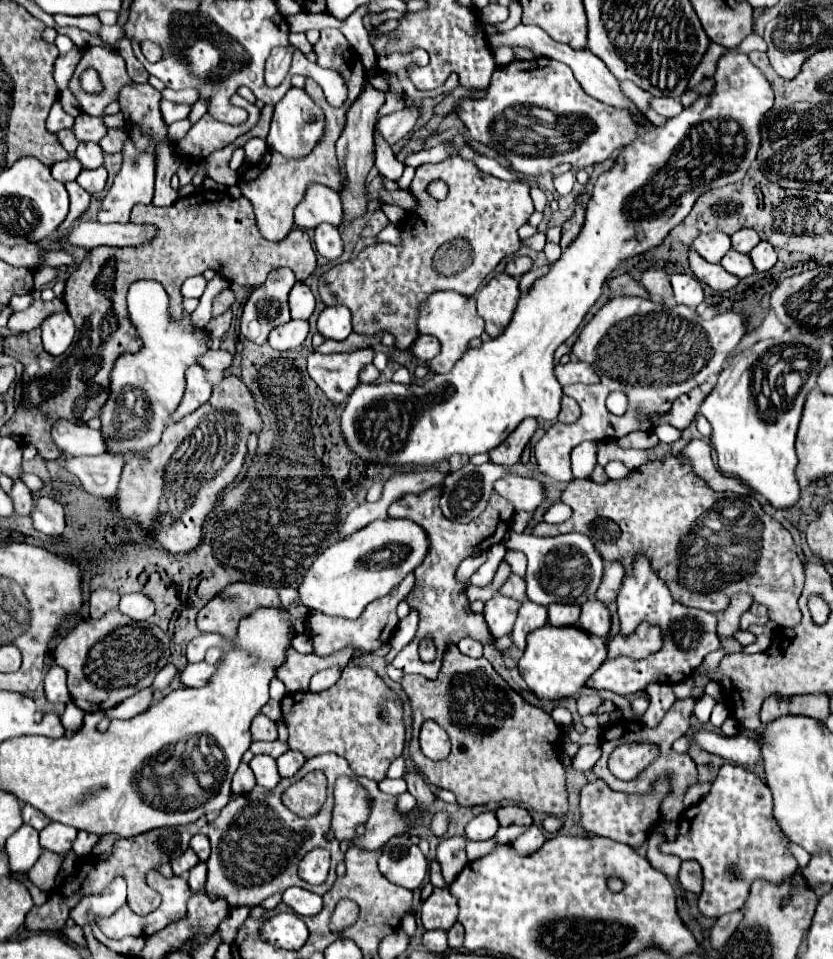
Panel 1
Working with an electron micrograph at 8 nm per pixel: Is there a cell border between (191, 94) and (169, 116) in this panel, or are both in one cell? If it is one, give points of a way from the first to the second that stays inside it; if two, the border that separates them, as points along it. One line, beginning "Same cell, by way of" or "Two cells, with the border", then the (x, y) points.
Two cells, with the border (163, 98), (166, 98), (167, 100), (172, 100), (174, 103), (187, 103), (188, 105), (193, 106)

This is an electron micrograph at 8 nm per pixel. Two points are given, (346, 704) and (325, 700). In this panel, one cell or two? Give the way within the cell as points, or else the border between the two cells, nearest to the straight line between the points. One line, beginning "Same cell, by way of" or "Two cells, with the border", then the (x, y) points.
Same cell, by way of (336, 699)

